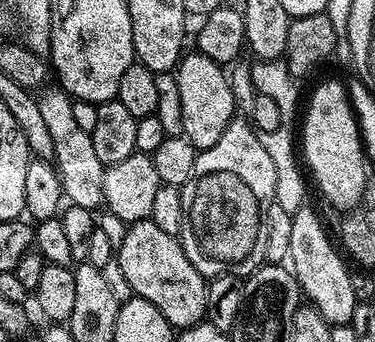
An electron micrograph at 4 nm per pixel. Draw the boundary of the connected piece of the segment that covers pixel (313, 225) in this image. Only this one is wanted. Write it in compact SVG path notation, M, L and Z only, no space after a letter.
M304 204L291 215L291 219L293 233L289 239L289 266L295 269L293 278L299 283L302 297L310 305L315 306L317 312L321 312L321 316L325 316L325 320L332 326L348 325L353 316L357 295L355 295L355 286L351 283L351 274L347 271L348 263L344 255L337 249L333 238L331 243L318 212L310 210L310 205Z

